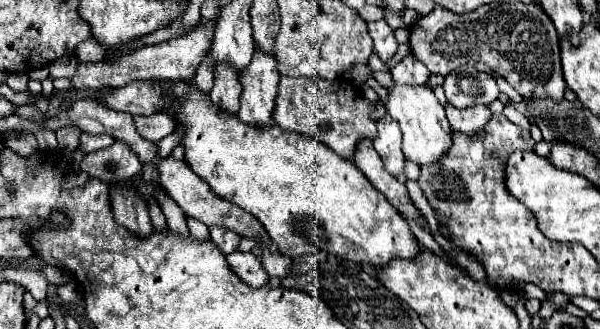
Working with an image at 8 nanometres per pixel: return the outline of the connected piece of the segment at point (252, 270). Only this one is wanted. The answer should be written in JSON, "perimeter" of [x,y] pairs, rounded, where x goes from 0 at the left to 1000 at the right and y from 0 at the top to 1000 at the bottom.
{"perimeter":[[[380,769],[377,793],[387,812],[387,824],[400,842],[400,854],[413,860],[417,872],[437,872],[447,860],[447,836],[423,769]]]}

